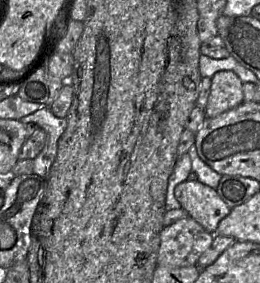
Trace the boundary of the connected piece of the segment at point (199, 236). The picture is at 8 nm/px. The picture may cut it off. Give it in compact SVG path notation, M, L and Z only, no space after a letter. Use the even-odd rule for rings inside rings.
M190 216L164 226L160 233L157 266L197 265L200 256L211 246L213 237Z

